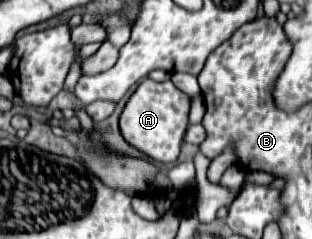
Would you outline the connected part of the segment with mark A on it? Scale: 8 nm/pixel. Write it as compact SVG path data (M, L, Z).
M144 79L120 115L120 131L130 145L148 157L160 163L174 163L178 159L180 143L188 127L188 113L190 97L176 89L172 81L156 83L152 79Z

